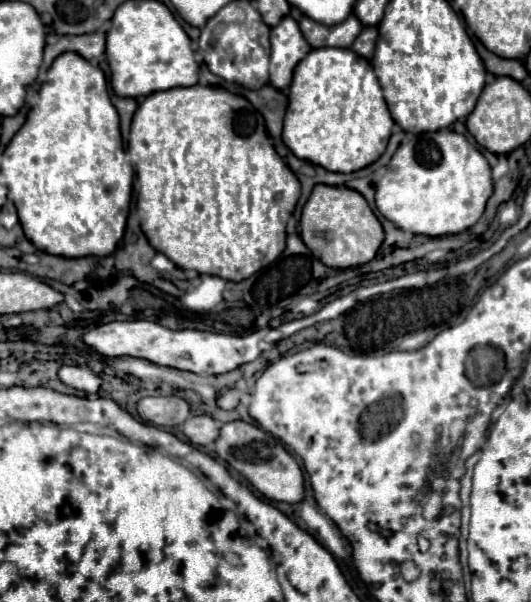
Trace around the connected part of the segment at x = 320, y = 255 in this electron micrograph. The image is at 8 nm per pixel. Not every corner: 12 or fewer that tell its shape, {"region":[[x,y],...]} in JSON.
{"region":[[316,185],[300,237],[334,269],[372,261],[384,229],[350,187]]}

